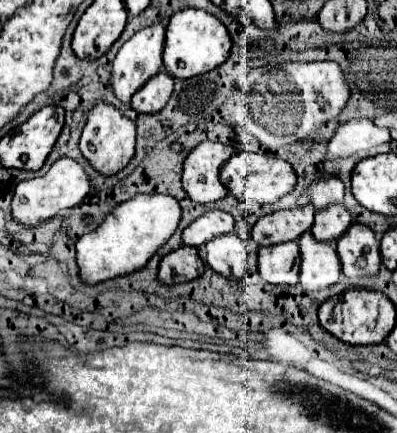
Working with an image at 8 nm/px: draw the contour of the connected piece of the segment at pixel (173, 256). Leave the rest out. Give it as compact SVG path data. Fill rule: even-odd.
M189 245L177 247L159 263L159 281L165 285L199 277L199 273L203 273L203 261L197 255L197 249Z

